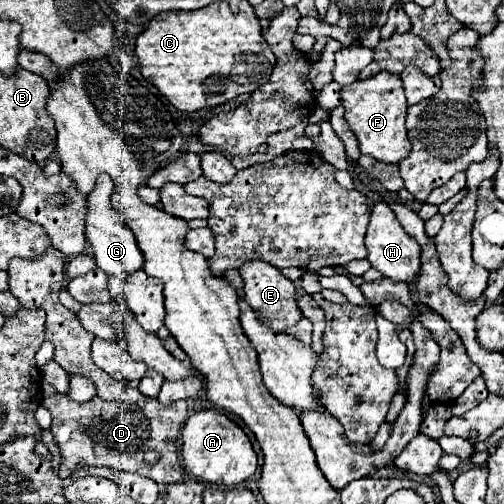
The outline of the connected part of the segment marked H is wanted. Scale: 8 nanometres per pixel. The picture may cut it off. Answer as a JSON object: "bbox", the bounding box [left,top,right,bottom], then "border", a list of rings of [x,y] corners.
{"bbox":[365,202,421,282],"border":[[[377,202],[371,208],[371,220],[367,226],[365,246],[369,250],[371,266],[377,268],[383,276],[397,280],[397,282],[413,282],[417,278],[419,268],[421,268],[421,262],[419,262],[421,248],[409,234],[405,234],[399,220],[393,216],[391,208],[385,202]]]}

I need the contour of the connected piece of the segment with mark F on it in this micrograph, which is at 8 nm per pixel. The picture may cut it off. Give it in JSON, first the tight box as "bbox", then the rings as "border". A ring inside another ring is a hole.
{"bbox":[341,72,411,164],"border":[[[379,72],[373,78],[357,80],[341,90],[345,120],[349,122],[351,130],[359,140],[361,154],[373,156],[387,164],[397,164],[411,152],[411,142],[405,130],[405,114],[407,114],[407,100],[403,94],[401,78],[389,72]]]}

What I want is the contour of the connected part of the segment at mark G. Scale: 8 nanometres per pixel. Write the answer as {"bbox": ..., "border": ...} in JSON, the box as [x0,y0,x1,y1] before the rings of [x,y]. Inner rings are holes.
{"bbox":[85,174,143,274],"border":[[[99,174],[95,188],[87,196],[87,216],[85,216],[85,238],[89,240],[93,248],[93,256],[97,266],[105,274],[133,274],[143,268],[143,256],[137,246],[137,240],[129,226],[121,220],[119,212],[111,206],[111,196],[113,192],[113,180],[107,174]]]}

